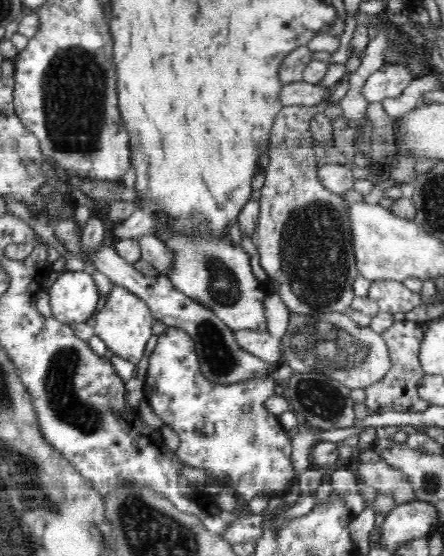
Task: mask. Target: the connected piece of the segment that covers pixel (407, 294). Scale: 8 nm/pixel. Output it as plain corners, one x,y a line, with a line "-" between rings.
387,279
387,281
373,281
367,296
376,301
381,312
404,314
415,307
421,306
422,294
409,290
403,283

